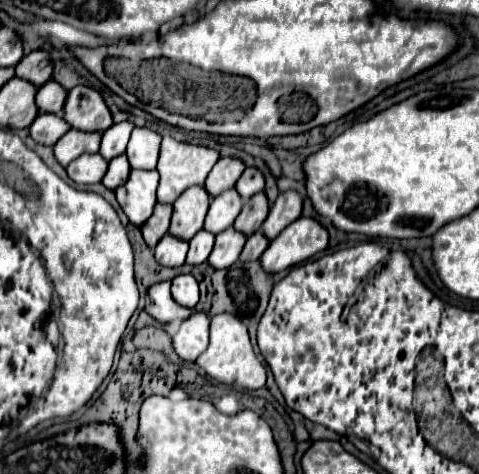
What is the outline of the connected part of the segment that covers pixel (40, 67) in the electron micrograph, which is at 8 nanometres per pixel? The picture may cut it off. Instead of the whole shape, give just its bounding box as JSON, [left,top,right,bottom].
[16,52,52,86]

